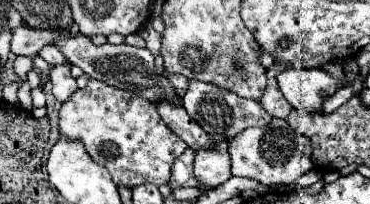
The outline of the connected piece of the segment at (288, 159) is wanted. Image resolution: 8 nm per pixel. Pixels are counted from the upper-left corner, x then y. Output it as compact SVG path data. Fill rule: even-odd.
M273 117L269 125L249 127L245 131L241 131L237 137L233 137L229 143L229 155L231 155L233 175L255 179L267 187L291 185L303 173L315 169L311 139L293 131L289 121L279 119L279 117Z

